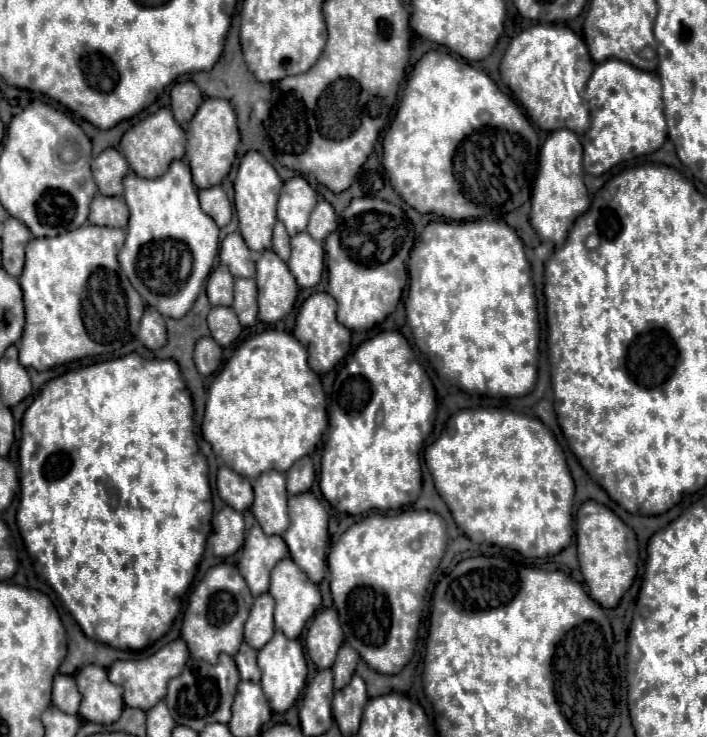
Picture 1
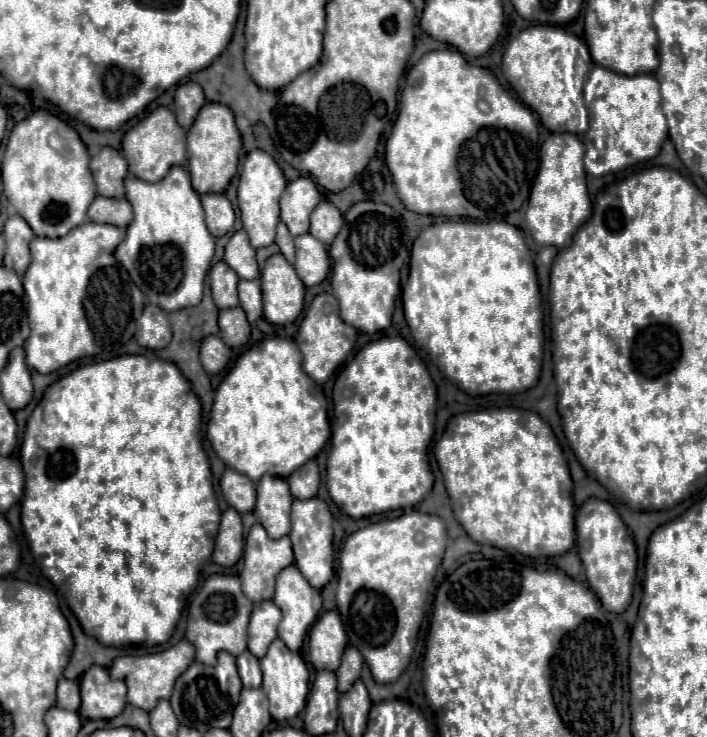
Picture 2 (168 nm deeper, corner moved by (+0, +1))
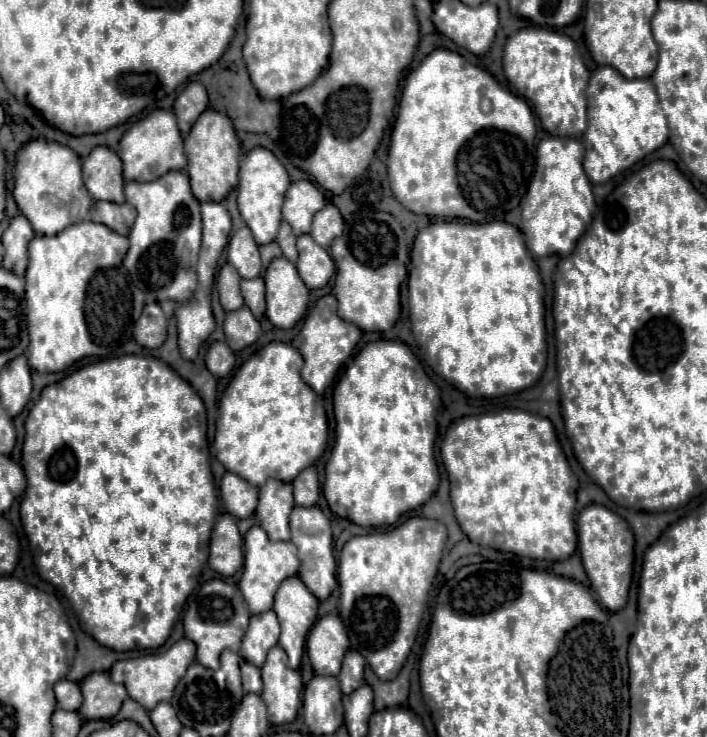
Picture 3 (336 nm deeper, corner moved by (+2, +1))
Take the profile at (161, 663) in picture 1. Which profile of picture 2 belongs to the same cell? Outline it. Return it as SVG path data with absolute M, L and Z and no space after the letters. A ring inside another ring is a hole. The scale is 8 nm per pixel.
M181 639L177 645L165 651L159 651L159 653L151 653L143 657L117 657L109 673L111 673L111 679L123 679L127 683L127 689L129 689L127 701L129 703L133 703L139 709L151 711L159 699L169 699L173 691L173 683L193 663L193 659L195 659L193 643L189 643L187 639Z

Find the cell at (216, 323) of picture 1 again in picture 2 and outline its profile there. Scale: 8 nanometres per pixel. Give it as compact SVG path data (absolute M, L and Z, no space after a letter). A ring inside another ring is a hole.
M241 307L219 311L219 335L229 347L241 347L249 341L251 325Z

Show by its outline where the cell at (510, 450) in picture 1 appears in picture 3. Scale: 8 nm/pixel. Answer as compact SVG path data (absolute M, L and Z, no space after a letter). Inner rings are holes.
M519 409L461 417L447 429L441 459L449 475L455 517L471 541L531 559L561 561L573 555L577 549L573 521L577 477L559 447L549 419Z

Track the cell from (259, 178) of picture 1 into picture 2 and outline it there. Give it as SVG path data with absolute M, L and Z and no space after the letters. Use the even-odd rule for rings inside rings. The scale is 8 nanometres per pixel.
M253 149L251 153L247 153L243 169L241 169L241 177L239 177L237 201L239 201L239 209L241 209L243 229L249 235L251 247L259 249L259 247L267 247L275 241L275 227L279 223L279 197L281 197L285 185L287 185L287 179L269 153L261 151L261 149Z

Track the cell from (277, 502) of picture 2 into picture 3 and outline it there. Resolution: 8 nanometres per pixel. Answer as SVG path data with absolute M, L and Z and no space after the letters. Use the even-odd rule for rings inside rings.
M267 479L265 485L259 487L259 505L255 511L255 519L267 531L271 541L289 539L287 519L293 505L295 503L293 503L291 483Z

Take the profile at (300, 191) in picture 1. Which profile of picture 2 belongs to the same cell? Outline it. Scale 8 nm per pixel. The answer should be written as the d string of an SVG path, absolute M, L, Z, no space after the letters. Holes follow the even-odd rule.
M299 177L285 187L281 195L281 221L289 227L291 235L309 231L309 217L321 199L321 193L309 177Z

